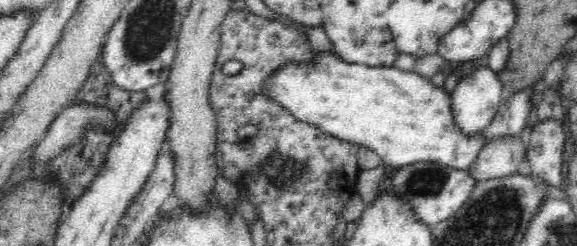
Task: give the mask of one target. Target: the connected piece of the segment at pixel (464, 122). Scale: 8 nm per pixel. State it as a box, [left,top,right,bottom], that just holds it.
[450,66,504,136]

